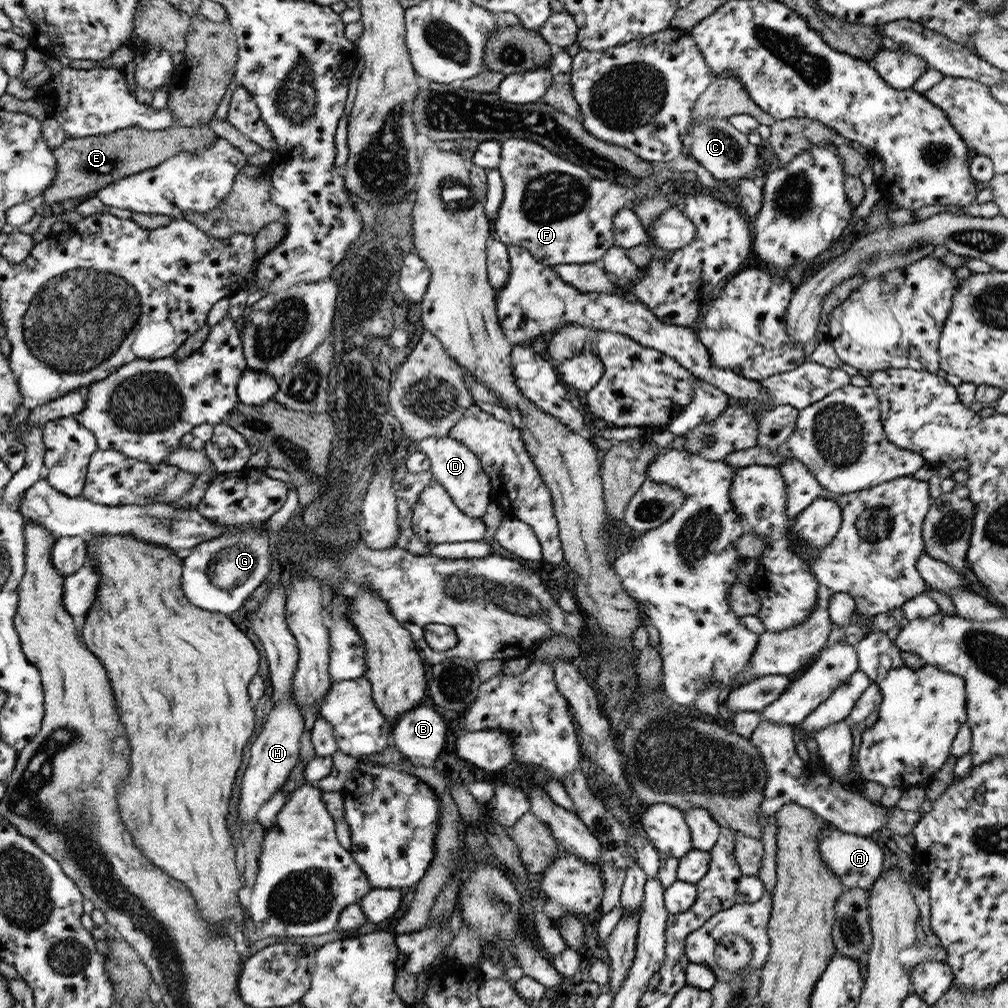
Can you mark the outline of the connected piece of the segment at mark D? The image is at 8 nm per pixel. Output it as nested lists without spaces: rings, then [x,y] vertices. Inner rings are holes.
[[[449,436],[424,439],[418,444],[418,450],[430,459],[429,470],[433,473],[433,478],[443,484],[457,507],[468,516],[482,519],[492,501],[492,490],[489,476],[483,472],[478,456],[465,444]]]

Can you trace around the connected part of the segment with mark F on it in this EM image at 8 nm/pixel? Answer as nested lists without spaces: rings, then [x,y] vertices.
[[[509,138],[508,140],[501,143],[501,157],[499,162],[499,168],[501,177],[504,181],[504,192],[503,192],[503,201],[501,202],[499,211],[495,216],[494,221],[494,232],[496,239],[507,246],[518,245],[526,250],[530,251],[530,254],[542,264],[550,265],[554,268],[557,264],[584,264],[588,262],[601,262],[605,252],[614,247],[614,229],[613,229],[613,218],[616,212],[621,208],[629,208],[633,210],[633,206],[640,200],[645,199],[646,197],[656,197],[654,190],[657,186],[655,183],[655,178],[653,176],[647,176],[643,178],[637,186],[622,186],[620,184],[615,184],[615,182],[610,182],[609,180],[599,180],[594,178],[589,172],[586,172],[586,169],[583,169],[581,166],[574,164],[568,160],[560,158],[558,155],[552,154],[549,150],[546,150],[543,146],[536,142],[530,140]]]

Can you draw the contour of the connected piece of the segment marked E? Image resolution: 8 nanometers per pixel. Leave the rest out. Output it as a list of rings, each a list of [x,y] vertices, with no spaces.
[[[207,125],[171,126],[164,130],[131,126],[108,134],[67,137],[60,146],[52,147],[57,158],[57,174],[55,174],[54,183],[40,197],[45,203],[57,209],[61,202],[77,201],[81,195],[100,191],[101,188],[120,179],[157,167],[176,153],[197,152],[211,146],[218,139],[219,136]]]

